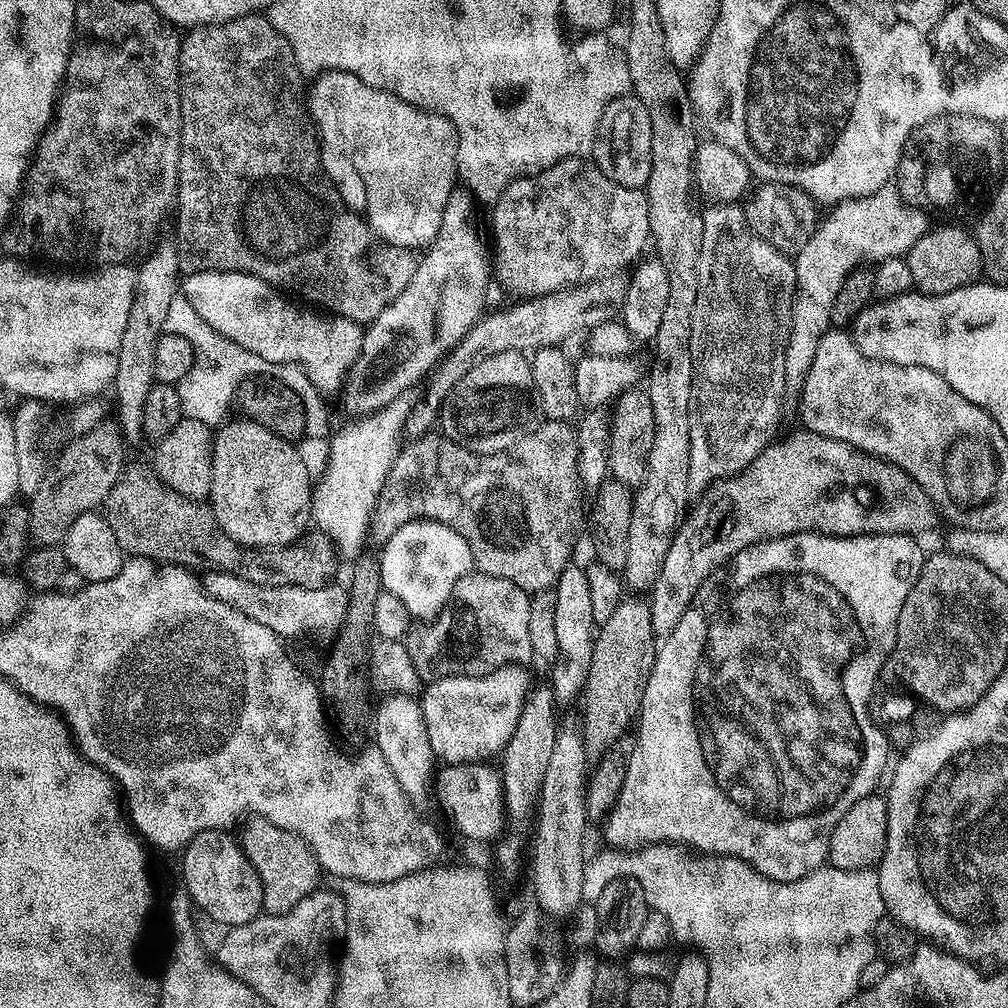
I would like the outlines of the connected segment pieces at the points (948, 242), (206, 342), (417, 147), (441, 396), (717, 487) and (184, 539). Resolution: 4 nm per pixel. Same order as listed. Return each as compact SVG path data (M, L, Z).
M933 227L908 252L906 257L910 266L912 283L925 296L950 294L950 290L964 288L967 284L977 283L982 276L980 251L976 237L964 228Z
M183 294L170 298L170 310L166 310L164 332L186 338L194 350L190 374L186 374L186 378L176 385L178 398L182 398L182 410L187 419L209 426L219 425L229 415L228 403L231 405L235 401L236 391L240 389L242 382L253 378L278 380L285 375L285 365L280 362L266 362L266 358L238 346L238 342L230 342L230 338L218 334L218 330L206 326L206 322L198 318L198 310L194 310L194 306L186 302Z
M353 72L319 73L306 92L306 107L320 142L320 164L338 194L350 206L360 206L372 231L388 244L427 249L442 226L446 198L457 187L456 151L458 138L451 120L437 112L416 108L410 102L389 92L378 90Z
M615 275L606 276L602 280L592 280L589 284L564 288L561 292L524 298L519 302L512 302L516 304L501 312L489 311L481 315L476 324L470 326L468 333L432 369L423 385L424 397L412 409L407 409L404 432L412 438L425 435L431 429L428 427L437 423L444 399L452 393L454 386L458 386L458 382L462 382L462 378L466 378L466 374L470 374L470 370L474 370L474 366L478 366L478 362L486 362L486 358L494 358L494 354L503 352L532 354L538 348L555 348L563 345L567 336L587 333L600 324L611 321L624 302L625 285L621 282L619 284L616 279Z
M807 430L799 431L792 432L789 436L781 435L772 443L766 445L762 450L762 454L758 454L758 458L754 458L754 462L747 464L741 472L727 476L725 480L715 480L714 483L709 484L707 488L699 493L700 501L697 504L695 501L691 505L690 511L681 521L680 527L670 542L670 548L666 551L665 561L662 562L659 576L650 584L650 589L652 589L652 594L650 593L650 619L653 622L655 637L669 636L674 630L674 626L678 626L678 622L682 622L682 614L686 614L690 602L694 602L694 594L698 594L698 590L704 585L704 581L711 578L714 573L721 571L728 561L733 560L742 550L746 550L755 544L761 544L764 540L793 536L803 532L817 532L820 536L910 536L920 538L923 537L923 532L934 531L936 523L941 522L942 516L936 504L928 497L926 490L922 486L918 486L918 482L914 482L914 478L910 478L910 474L906 474L903 468L892 464L888 460L882 460L878 456L861 452L859 448L842 442L838 438L826 438L822 434L814 434Z
M132 465L121 472L118 482L111 488L104 503L106 518L118 538L118 546L125 555L151 559L159 563L178 564L189 570L211 570L213 572L229 572L238 578L246 578L246 582L258 582L258 586L302 586L303 588L323 588L329 583L332 571L338 565L332 542L319 530L309 530L299 536L292 544L274 546L273 548L247 548L230 534L218 526L211 507L207 503L191 500L178 490L172 490L161 482L153 469Z

